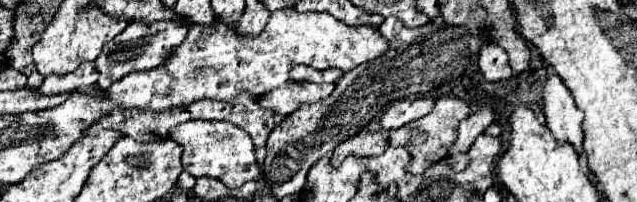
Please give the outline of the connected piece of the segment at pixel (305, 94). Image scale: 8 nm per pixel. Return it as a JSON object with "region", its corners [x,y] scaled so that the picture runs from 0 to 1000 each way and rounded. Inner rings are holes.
{"region":[[[451,406],[441,436],[432,436],[407,485],[413,535],[422,535],[438,564],[463,554],[473,515],[495,515],[516,475],[529,416],[491,416],[491,406]]]}

